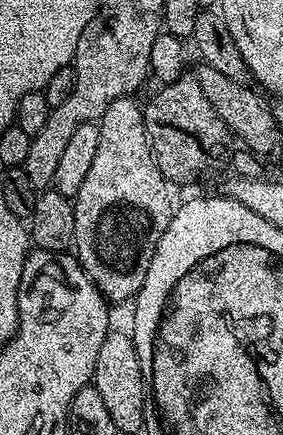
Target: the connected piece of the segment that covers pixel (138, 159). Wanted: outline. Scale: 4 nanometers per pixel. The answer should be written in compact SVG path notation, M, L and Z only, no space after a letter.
M133 95L116 98L97 121L100 143L96 146L96 158L92 158L92 166L84 177L80 190L74 197L74 242L73 251L78 262L92 278L107 301L133 301L138 295L140 286L144 286L144 278L148 274L148 262L152 262L152 254L156 254L156 246L160 238L164 238L164 230L168 230L168 222L172 215L170 208L170 192L168 181L158 168L150 149L150 139L146 136L146 114L143 105L137 104Z

